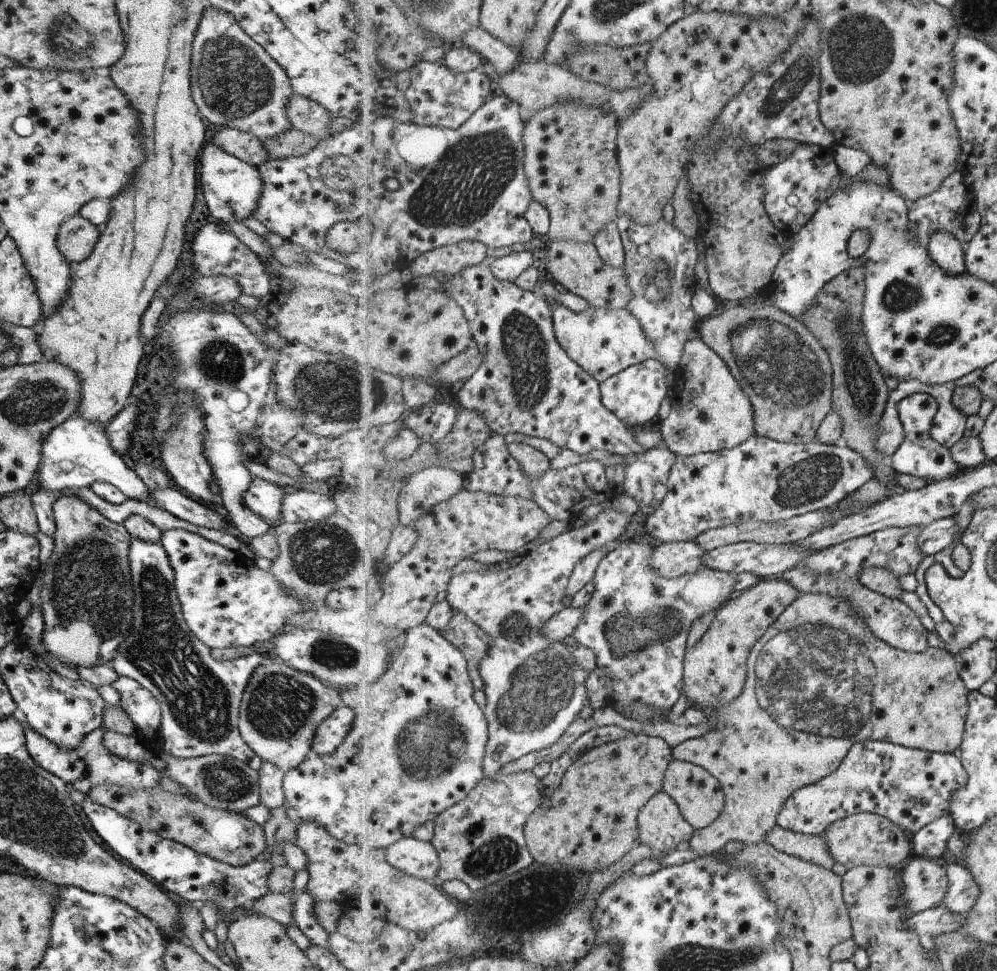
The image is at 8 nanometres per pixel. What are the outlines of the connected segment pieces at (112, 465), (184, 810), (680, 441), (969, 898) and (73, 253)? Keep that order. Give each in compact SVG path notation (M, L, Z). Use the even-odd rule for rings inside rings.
M78 415L69 416L65 422L55 426L41 440L41 460L37 466L37 476L29 490L30 502L35 512L38 531L53 538L55 524L52 516L52 505L57 492L69 488L89 487L93 482L104 481L115 486L126 498L145 502L155 507L147 494L145 484L137 478L132 470L121 460L121 455L111 450L105 436L105 426L99 422L87 422Z
M99 784L91 786L86 796L91 802L108 807L120 816L133 820L141 830L183 844L196 854L209 856L212 860L230 866L242 866L252 862L266 847L262 826L258 826L239 812L206 806L184 791L165 792L159 786L124 790L113 784Z
M703 338L688 341L679 367L684 383L678 384L674 392L674 387L670 388L668 397L675 404L673 410L670 406L667 418L660 422L665 444L675 455L728 451L756 435L756 411L752 401L741 389L724 358L705 344Z
M947 860L947 878L949 878L949 892L943 900L951 912L967 914L977 904L981 890L975 882L973 874L961 862Z
M75 214L59 226L55 248L70 263L81 262L85 260L85 256L89 256L97 236L99 232L95 230L95 226L79 214Z

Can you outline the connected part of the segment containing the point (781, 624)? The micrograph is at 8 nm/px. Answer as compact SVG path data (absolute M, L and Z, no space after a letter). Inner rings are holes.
M801 594L785 613L777 620L775 624L768 630L768 636L763 636L752 647L749 659L747 659L747 678L745 679L744 692L735 698L733 702L717 708L710 714L709 718L714 722L714 728L707 732L704 736L697 739L690 739L683 742L680 746L673 748L674 759L679 761L689 761L700 765L707 769L713 776L721 782L721 786L725 792L725 808L721 815L711 826L703 829L695 829L693 839L689 843L689 848L695 850L700 857L708 855L716 855L722 852L723 846L727 842L733 840L743 843L744 846L751 846L751 844L761 844L761 842L768 842L775 846L781 852L787 852L791 856L819 864L827 870L833 868L835 864L834 859L829 853L829 846L827 840L822 835L812 836L805 835L791 830L785 830L778 824L778 817L781 810L785 808L787 800L801 788L810 786L824 779L837 768L841 767L845 758L852 752L855 744L873 741L888 741L895 745L908 747L909 749L920 749L928 752L939 753L958 753L961 744L965 737L965 722L969 715L969 690L965 686L963 678L961 678L960 669L958 668L956 658L945 649L930 647L924 652L911 653L895 648L891 644L887 644L885 640L874 636L873 632L867 628L865 620L859 618L853 610L853 606L843 600L843 598L833 598L829 594Z

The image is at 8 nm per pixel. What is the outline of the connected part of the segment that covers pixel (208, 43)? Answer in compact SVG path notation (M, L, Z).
M209 6L205 7L193 36L190 66L191 99L202 120L215 126L229 127L253 134L259 141L275 138L281 132L291 128L285 110L293 92L285 70L282 70L261 46L250 40L249 36L246 36L245 32L239 28L235 18L227 12L221 12Z

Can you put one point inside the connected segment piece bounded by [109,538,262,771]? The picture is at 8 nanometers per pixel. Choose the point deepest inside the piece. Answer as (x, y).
(198, 697)

